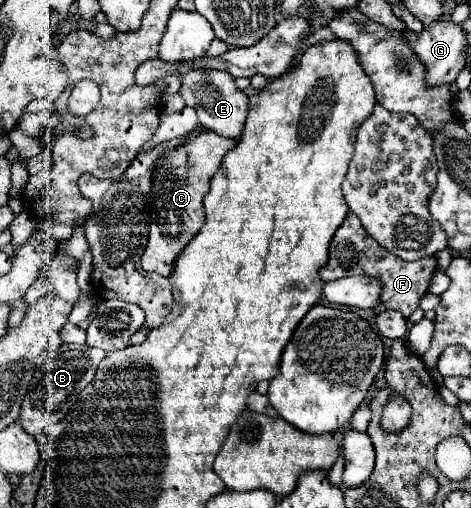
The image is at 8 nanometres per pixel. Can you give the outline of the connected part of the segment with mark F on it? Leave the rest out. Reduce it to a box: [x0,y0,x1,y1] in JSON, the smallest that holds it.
[320,214,436,318]

